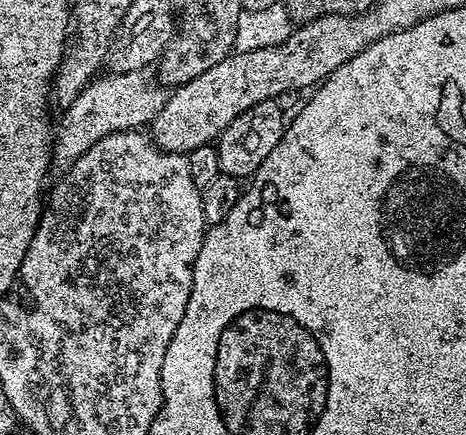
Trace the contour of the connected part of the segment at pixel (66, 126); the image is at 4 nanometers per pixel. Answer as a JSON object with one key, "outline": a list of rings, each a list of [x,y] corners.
{"outline":[[[147,71],[143,72],[113,72],[108,76],[100,74],[93,79],[91,84],[70,102],[70,106],[63,109],[64,116],[54,128],[52,141],[52,163],[60,170],[66,170],[75,160],[82,158],[94,142],[102,142],[106,134],[115,132],[130,132],[143,129],[160,111],[165,111],[170,96],[165,85],[148,77]]]}

